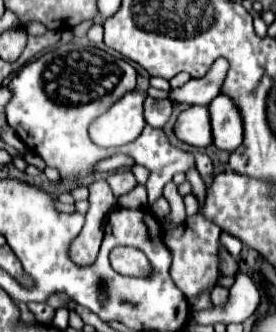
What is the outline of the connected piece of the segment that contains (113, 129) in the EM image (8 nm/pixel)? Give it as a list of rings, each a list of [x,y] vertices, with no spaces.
[[[130,91],[120,101],[114,103],[104,115],[100,115],[90,125],[90,139],[100,147],[122,147],[134,141],[146,121],[144,121],[144,101],[146,91]]]

